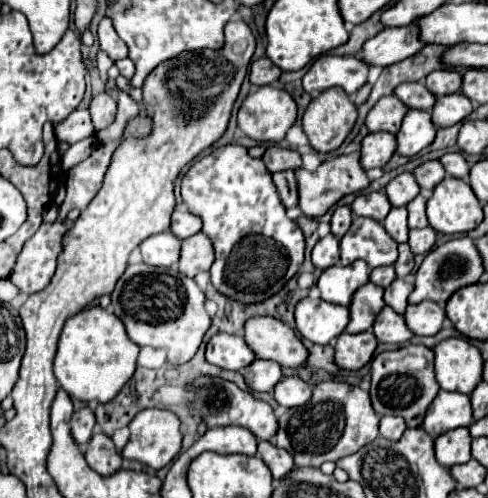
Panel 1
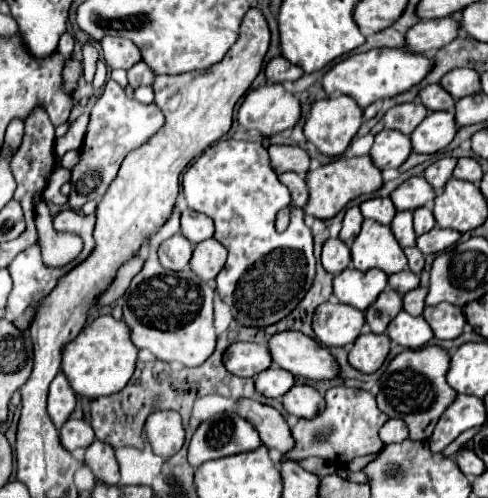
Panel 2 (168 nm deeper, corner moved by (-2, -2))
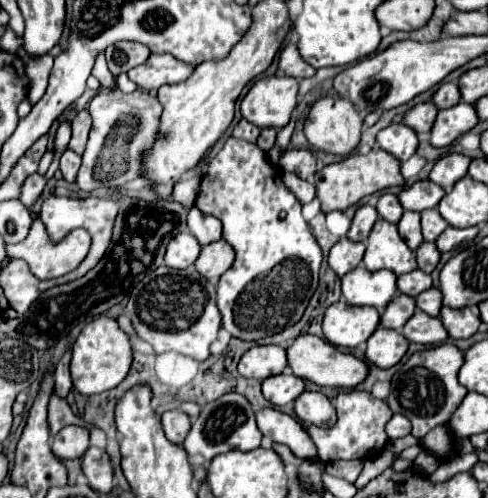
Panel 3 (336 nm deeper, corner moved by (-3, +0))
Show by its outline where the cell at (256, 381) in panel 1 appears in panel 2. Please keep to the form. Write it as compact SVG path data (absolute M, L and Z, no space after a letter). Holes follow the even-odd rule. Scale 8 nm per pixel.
M270 366L268 370L256 376L256 390L266 398L282 398L294 386L294 376L278 366Z

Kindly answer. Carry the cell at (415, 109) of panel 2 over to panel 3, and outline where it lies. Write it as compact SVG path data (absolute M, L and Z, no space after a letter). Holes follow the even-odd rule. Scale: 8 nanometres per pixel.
M425 102L425 104L417 104L411 110L407 110L403 114L403 124L407 124L409 128L413 128L418 135L419 142L427 140L429 142L429 134L431 126L435 122L437 116L437 108L433 102Z

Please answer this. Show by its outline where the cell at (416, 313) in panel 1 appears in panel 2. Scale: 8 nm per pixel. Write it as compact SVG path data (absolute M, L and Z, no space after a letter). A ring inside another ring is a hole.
M440 304L440 306L426 306L424 318L430 324L432 332L440 340L454 340L462 334L466 326L466 314L464 308L452 306L452 304Z

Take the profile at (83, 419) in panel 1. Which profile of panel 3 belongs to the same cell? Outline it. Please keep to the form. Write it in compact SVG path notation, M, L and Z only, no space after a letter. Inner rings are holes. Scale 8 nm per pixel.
M65 426L53 436L53 454L61 460L81 458L89 448L89 430L85 426Z

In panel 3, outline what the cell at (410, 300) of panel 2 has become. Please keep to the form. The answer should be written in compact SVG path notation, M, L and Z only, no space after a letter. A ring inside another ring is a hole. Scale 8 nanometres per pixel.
M429 288L429 290L421 292L421 296L415 298L415 304L419 310L425 310L429 316L439 316L441 292L437 288Z

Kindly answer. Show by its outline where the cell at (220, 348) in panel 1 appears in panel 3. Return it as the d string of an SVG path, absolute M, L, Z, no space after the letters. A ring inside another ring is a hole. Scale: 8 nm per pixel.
M277 344L253 346L241 356L237 364L237 370L241 376L257 378L257 380L265 380L267 376L281 374L285 368L287 368L285 348Z

